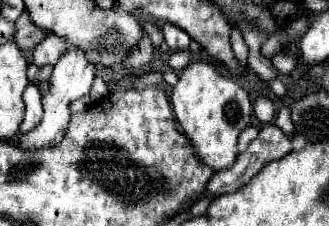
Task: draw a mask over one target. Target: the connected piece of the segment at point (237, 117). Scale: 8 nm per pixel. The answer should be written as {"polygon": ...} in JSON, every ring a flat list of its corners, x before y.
{"polygon":[[193,63,179,75,179,83,172,90,171,105,181,131,195,149,195,157,213,171,229,169,239,155,239,133,251,123,253,107,247,91,217,67,209,63]]}

